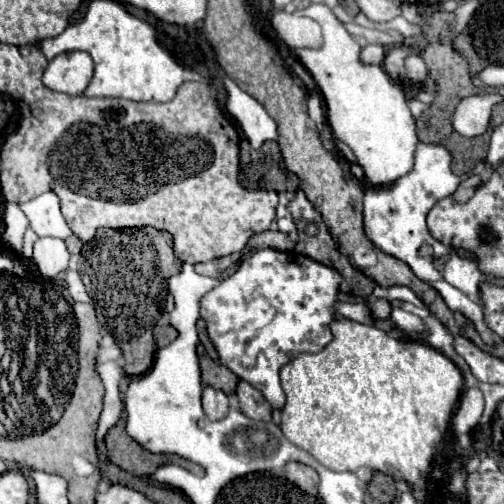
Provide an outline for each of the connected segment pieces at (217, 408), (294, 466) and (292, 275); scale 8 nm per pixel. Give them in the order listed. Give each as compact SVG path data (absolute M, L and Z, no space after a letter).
M212 386L202 392L202 408L210 420L222 420L228 414L228 396Z
M288 462L284 466L284 476L300 486L304 492L312 494L312 496L318 496L318 472L306 464L300 464L300 462Z
M262 248L242 260L232 276L224 278L216 288L204 294L204 300L200 300L200 316L206 320L208 336L218 352L220 364L232 370L240 380L246 380L248 384L258 388L272 404L272 408L282 408L286 396L281 386L280 368L290 361L294 352L316 354L324 350L324 346L332 340L332 332L328 326L336 318L340 282L340 272L302 254Z

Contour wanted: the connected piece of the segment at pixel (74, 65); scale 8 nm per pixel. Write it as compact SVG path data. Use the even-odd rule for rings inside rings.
M66 52L50 60L44 72L44 84L62 94L80 96L92 80L92 58L86 52Z

